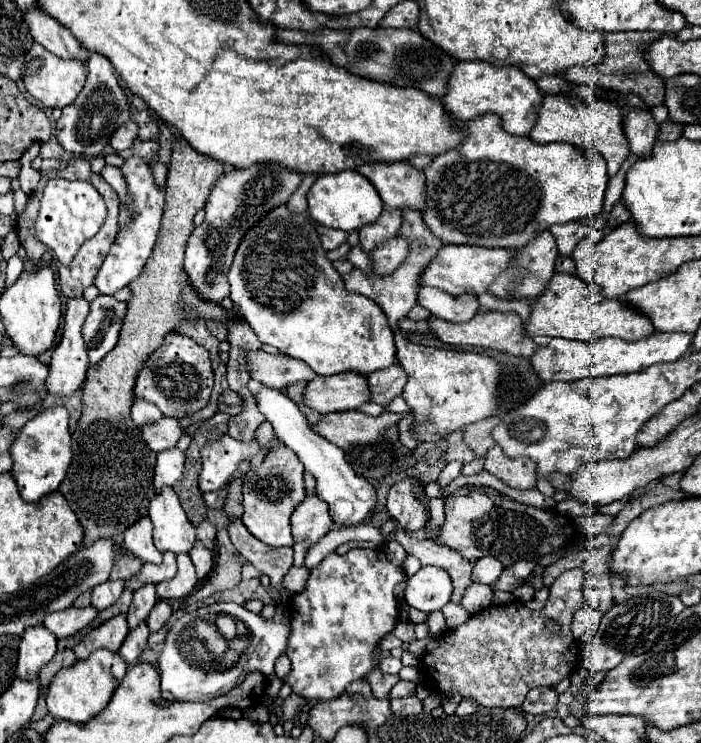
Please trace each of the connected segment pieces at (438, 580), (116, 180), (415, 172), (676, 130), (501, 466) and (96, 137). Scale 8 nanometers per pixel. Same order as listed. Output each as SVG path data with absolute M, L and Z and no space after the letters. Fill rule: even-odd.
M422 566L414 576L406 580L404 600L410 608L430 614L448 604L450 594L452 582L448 572L436 566Z
M104 166L104 170L100 172L102 174L102 178L118 192L118 196L120 196L120 200L126 200L126 184L124 184L124 178L122 178L122 172L120 172L120 168L114 168L114 166Z
M410 162L400 164L362 164L356 168L378 190L384 206L390 208L416 208L422 210L426 202L424 172Z
M662 122L660 130L658 130L658 140L666 142L666 140L678 140L682 136L682 124L676 122Z
M492 446L484 456L484 470L504 480L508 486L518 490L530 490L536 486L536 464L528 458L510 460L502 448Z
M92 52L88 62L88 78L84 88L80 90L80 96L72 104L62 108L62 116L56 122L56 138L60 146L66 152L78 156L86 158L98 156L108 144L114 128L118 128L128 120L130 120L130 108L126 104L122 88L118 86L118 78L114 74L110 60L98 52Z

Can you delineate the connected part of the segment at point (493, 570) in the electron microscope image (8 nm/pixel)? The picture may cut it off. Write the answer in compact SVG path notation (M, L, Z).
M484 556L482 560L478 560L474 564L472 580L480 582L480 584L494 584L502 570L504 570L504 566L500 560L494 560L494 556Z

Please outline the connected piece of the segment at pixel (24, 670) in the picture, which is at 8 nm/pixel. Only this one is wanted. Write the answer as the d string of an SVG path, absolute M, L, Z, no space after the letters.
M42 624L26 628L26 632L20 636L18 646L18 668L16 668L18 678L36 676L40 668L48 664L56 654L56 642L58 638Z

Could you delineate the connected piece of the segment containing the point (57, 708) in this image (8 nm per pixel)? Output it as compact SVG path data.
M98 650L90 654L90 658L86 660L76 660L76 664L72 664L70 668L62 668L62 672L54 676L54 680L48 684L48 690L46 690L46 702L48 702L50 714L54 718L62 718L70 722L90 720L92 716L96 716L106 708L114 688L126 674L126 668L128 664L122 660L122 656L110 650Z

